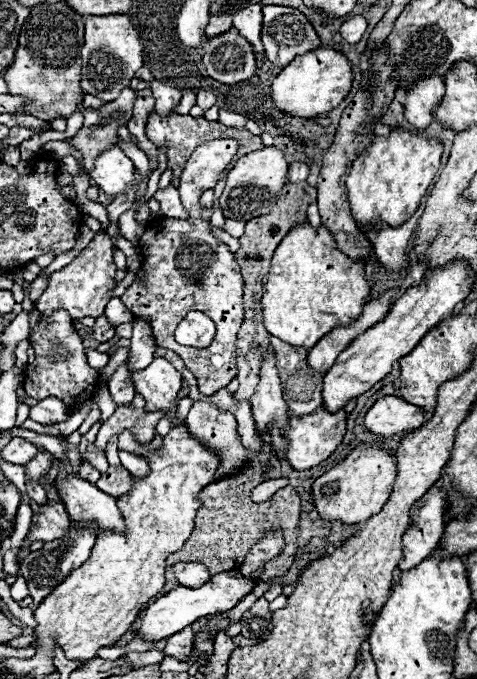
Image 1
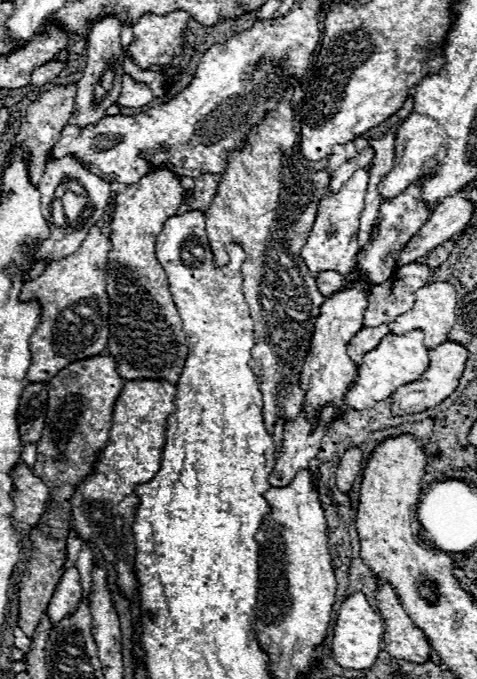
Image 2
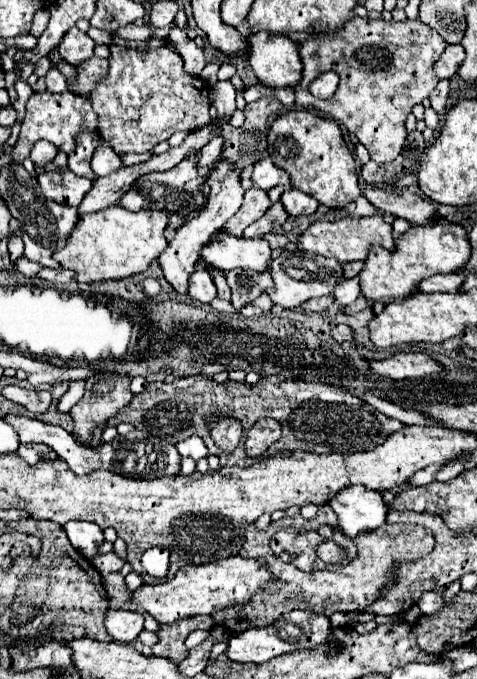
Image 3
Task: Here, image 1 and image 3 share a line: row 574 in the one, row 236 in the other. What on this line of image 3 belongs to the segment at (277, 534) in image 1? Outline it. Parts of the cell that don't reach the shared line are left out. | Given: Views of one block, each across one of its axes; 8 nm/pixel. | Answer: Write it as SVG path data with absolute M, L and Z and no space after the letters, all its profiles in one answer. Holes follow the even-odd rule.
M278 200L278 202L274 202L274 204L266 210L266 214L264 214L260 220L252 222L252 224L244 230L242 236L244 236L244 238L254 238L254 236L262 236L262 234L266 234L266 232L272 232L272 228L282 226L286 218L288 218L288 214L286 214L282 202Z

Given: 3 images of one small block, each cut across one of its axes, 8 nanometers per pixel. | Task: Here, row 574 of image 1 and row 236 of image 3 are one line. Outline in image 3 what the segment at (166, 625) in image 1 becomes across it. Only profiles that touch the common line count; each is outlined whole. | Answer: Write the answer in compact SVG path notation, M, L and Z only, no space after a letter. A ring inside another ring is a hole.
M216 232L216 236L202 248L200 260L222 272L234 268L262 272L270 264L270 246L262 238L236 238L226 232Z

